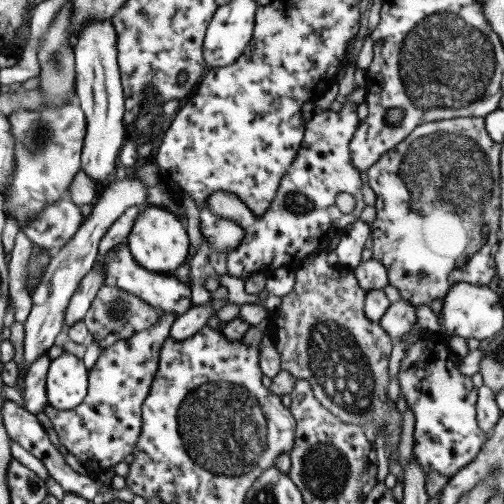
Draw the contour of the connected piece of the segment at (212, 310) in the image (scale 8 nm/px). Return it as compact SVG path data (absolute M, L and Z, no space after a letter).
M210 298L207 303L190 307L187 312L175 318L169 336L183 341L200 332L207 325L210 316L216 314L218 306L219 303Z

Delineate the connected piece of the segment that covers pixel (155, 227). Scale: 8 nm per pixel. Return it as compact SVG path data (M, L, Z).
M156 205L144 206L127 236L127 245L134 260L150 272L172 275L179 266L184 264L189 255L187 227L184 227L183 223L167 208Z

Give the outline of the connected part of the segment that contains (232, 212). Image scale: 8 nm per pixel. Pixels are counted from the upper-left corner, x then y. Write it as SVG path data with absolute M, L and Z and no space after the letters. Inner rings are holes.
M350 101L342 103L341 110L334 112L331 109L315 112L308 123L305 124L303 143L294 163L287 170L287 174L280 181L276 196L270 208L262 216L254 213L235 195L228 191L216 191L207 198L207 207L219 218L232 220L245 231L244 240L236 250L230 252L211 252L208 258L208 268L214 269L218 274L236 276L246 280L253 273L260 270L272 270L280 267L297 267L309 255L325 250L333 236L341 234L349 224L360 218L360 213L365 207L362 197L362 180L359 168L352 164L350 146L361 120L357 117L357 106ZM339 192L350 193L356 199L354 210L350 214L340 212L336 206L336 195Z

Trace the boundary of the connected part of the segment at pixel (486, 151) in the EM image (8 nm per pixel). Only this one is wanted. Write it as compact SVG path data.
M460 117L457 119L437 120L416 127L402 142L387 150L374 166L366 171L368 184L376 194L376 218L370 224L373 258L379 260L388 270L389 284L397 288L401 300L412 304L430 305L438 298L443 299L452 285L470 283L486 286L497 274L493 253L499 245L498 230L500 218L500 156L501 143L494 142L485 129L485 117Z

